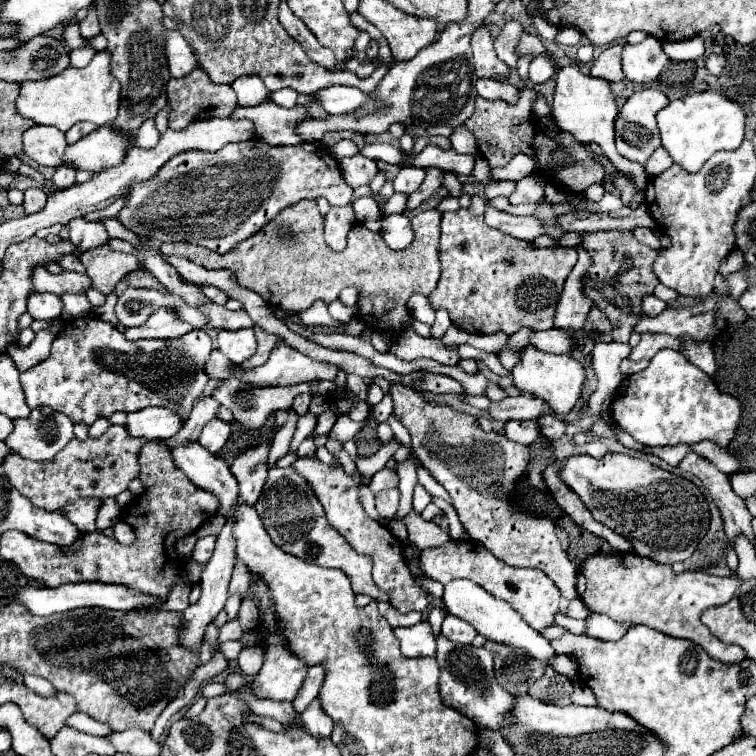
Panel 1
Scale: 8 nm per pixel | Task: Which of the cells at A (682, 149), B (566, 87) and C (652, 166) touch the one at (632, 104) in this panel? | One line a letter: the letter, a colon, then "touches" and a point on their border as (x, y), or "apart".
A: touches (656, 122)
B: touches (616, 148)
C: touches (650, 155)

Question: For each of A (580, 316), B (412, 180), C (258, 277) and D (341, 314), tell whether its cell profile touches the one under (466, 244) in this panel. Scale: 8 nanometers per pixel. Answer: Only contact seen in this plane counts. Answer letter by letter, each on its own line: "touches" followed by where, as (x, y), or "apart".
A: touches (563, 286)
B: apart
C: touches (438, 257)
D: apart

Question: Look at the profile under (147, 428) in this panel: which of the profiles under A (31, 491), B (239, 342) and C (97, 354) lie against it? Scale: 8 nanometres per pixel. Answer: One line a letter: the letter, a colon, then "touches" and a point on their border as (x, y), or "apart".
A: touches (133, 435)
B: apart
C: touches (159, 406)

